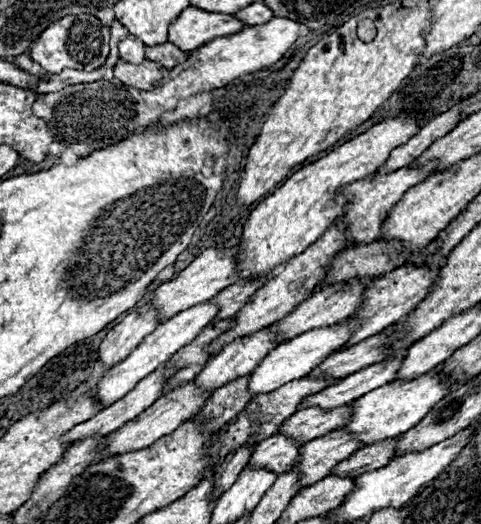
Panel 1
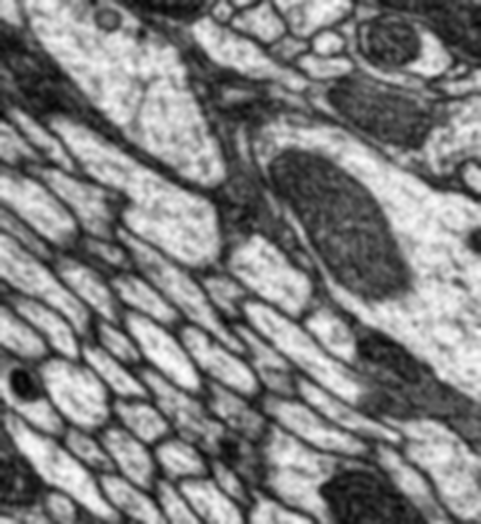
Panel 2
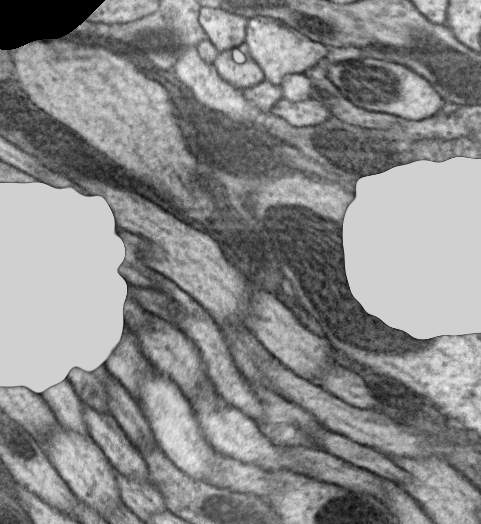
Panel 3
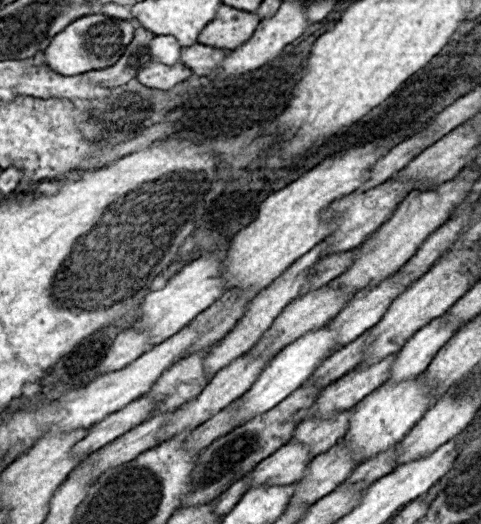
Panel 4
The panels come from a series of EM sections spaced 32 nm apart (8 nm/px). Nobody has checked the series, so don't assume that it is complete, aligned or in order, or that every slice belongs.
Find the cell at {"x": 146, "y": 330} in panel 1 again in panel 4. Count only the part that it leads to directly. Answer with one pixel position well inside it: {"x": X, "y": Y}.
{"x": 127, "y": 346}

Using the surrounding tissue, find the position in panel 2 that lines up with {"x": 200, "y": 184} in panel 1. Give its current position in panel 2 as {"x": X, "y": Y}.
{"x": 276, "y": 158}

